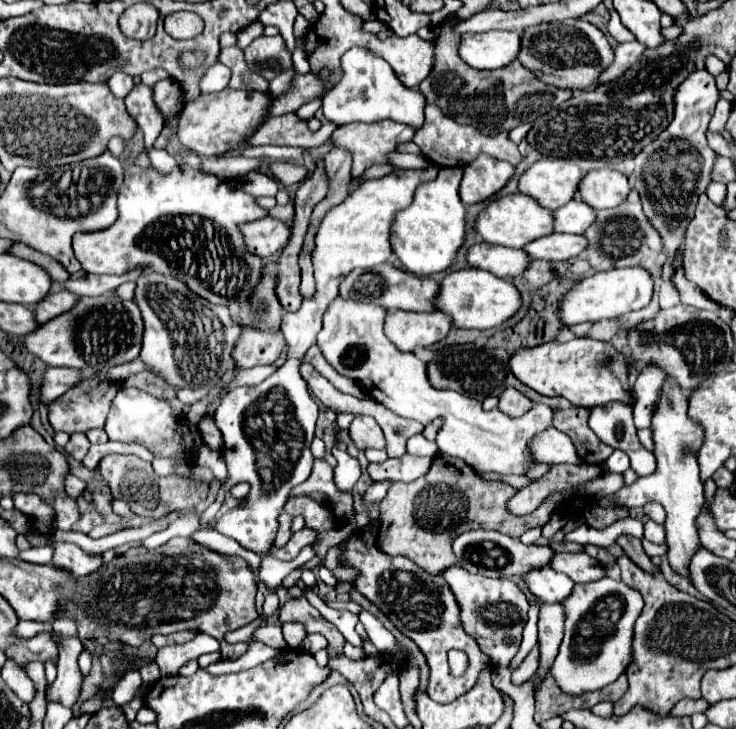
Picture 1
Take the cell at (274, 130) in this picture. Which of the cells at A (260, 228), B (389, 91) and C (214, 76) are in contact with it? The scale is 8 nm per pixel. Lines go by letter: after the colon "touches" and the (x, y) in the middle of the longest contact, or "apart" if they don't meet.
A: apart
B: touches (332, 122)
C: apart

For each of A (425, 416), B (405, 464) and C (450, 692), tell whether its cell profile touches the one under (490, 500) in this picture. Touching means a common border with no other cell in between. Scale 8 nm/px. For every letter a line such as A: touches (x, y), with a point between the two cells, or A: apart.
A: touches (460, 459)
B: touches (426, 472)
C: touches (406, 558)

